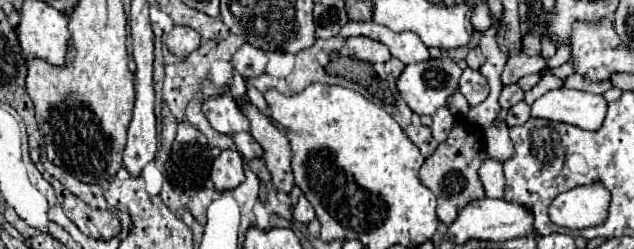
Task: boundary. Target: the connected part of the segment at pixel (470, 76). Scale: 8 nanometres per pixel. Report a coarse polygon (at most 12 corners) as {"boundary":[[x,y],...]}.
{"boundary":[[464,69],[460,91],[468,103],[480,105],[488,97],[488,81],[480,71]]}

